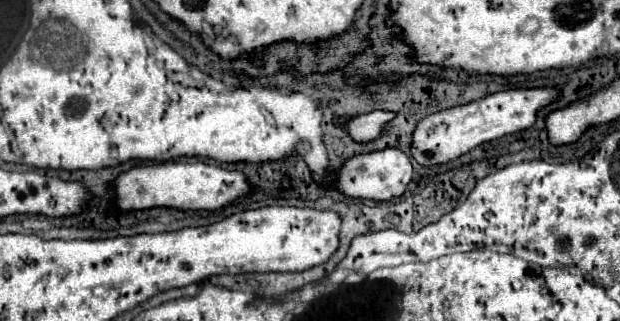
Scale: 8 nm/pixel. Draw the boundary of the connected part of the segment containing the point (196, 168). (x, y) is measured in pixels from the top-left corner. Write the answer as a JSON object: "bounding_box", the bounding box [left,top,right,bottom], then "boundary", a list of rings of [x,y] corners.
{"bounding_box":[115,163,247,211],"boundary":[[[159,163],[133,167],[115,179],[117,207],[121,211],[151,209],[151,207],[175,207],[175,209],[205,209],[215,211],[225,207],[233,199],[247,195],[247,177],[241,171],[229,171],[205,163]]]}

